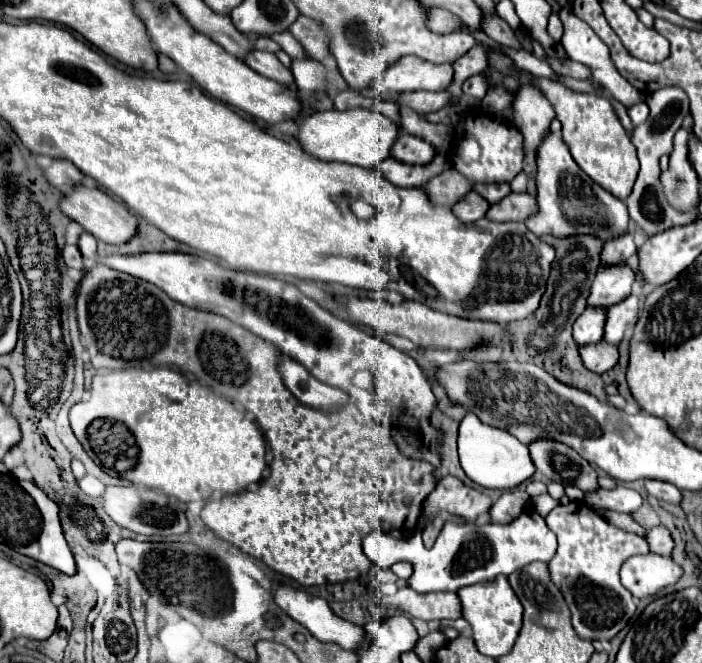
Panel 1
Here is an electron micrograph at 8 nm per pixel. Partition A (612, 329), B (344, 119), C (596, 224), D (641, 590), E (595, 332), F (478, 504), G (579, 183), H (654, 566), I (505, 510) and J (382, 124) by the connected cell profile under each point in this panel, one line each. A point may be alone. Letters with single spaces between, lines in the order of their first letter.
A
B J
C G
D H
E
F
I

